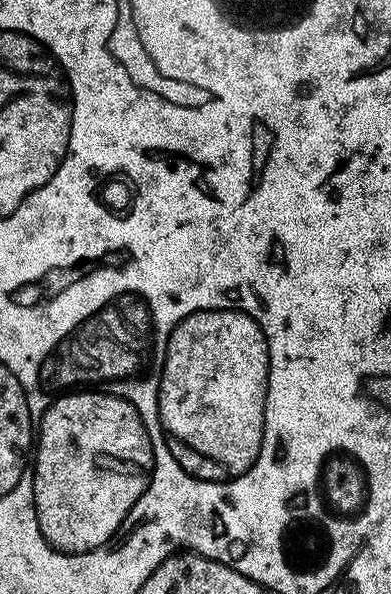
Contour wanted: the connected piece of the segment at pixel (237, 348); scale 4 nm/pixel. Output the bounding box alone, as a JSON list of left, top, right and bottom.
[153,306,273,486]

